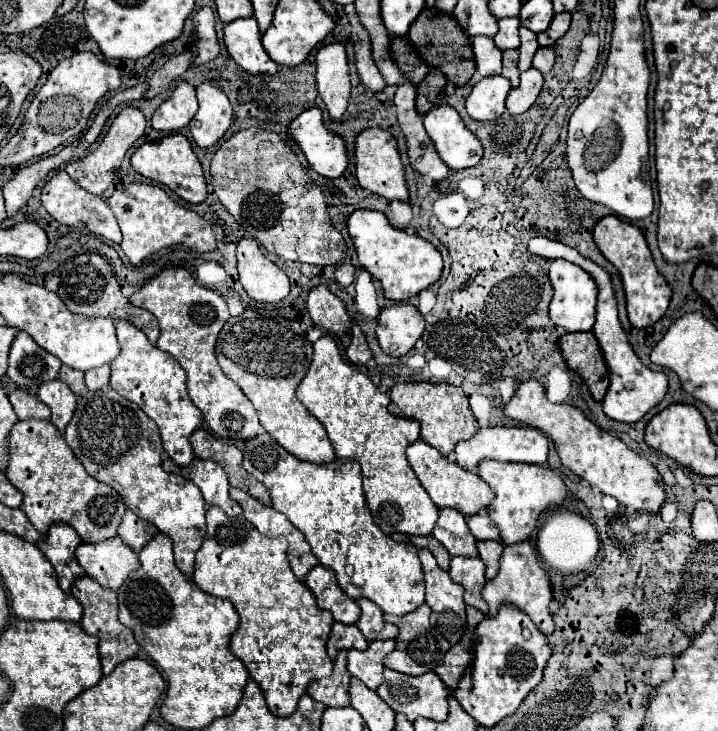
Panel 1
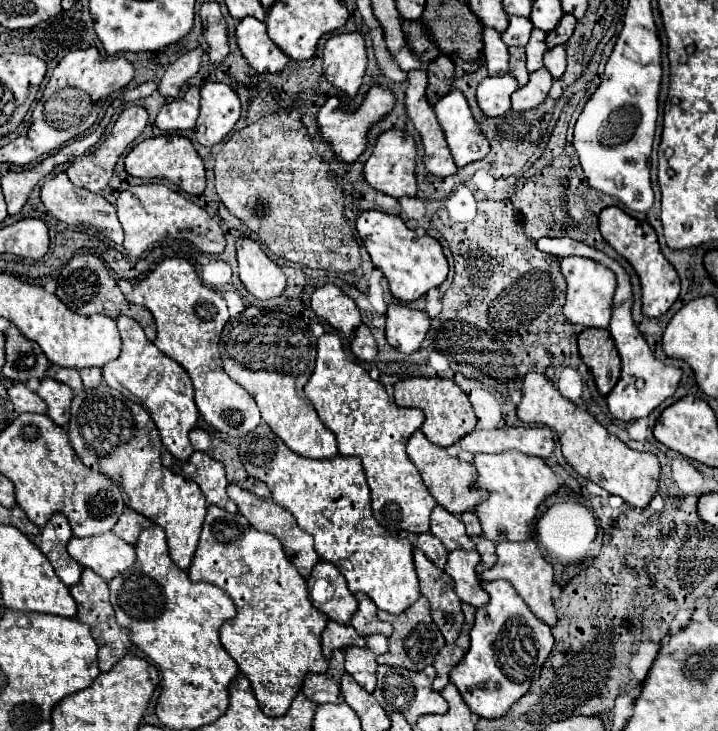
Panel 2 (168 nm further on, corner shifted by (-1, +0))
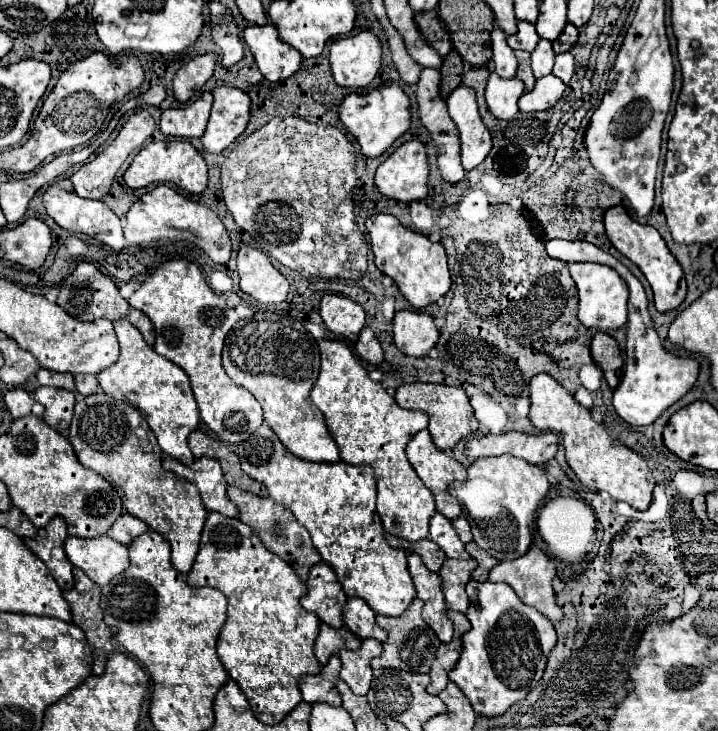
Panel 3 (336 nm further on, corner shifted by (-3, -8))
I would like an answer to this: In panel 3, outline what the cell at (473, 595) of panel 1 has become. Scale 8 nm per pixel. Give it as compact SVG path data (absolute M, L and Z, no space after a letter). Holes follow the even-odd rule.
M445 560L439 576L443 578L443 594L449 610L467 612L471 606L469 596L465 592L465 584L471 580L471 572L477 568L477 560Z

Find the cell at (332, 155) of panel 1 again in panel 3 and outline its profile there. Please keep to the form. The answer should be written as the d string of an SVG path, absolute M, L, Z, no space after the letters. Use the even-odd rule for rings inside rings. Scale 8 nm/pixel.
M385 82L371 90L369 94L349 94L339 106L339 120L345 130L357 140L361 154L365 158L377 158L383 154L411 124L409 98L395 82Z

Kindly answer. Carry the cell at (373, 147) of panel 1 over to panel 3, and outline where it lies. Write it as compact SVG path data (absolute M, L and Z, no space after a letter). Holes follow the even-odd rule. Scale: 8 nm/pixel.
M417 140L401 144L375 174L375 186L387 198L399 202L423 200L427 196L427 154Z

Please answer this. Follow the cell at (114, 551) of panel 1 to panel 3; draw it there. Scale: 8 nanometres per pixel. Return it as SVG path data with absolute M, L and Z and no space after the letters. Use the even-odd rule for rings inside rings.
M75 538L65 540L65 554L73 566L81 568L93 582L105 586L119 572L125 572L129 566L127 548L113 538Z

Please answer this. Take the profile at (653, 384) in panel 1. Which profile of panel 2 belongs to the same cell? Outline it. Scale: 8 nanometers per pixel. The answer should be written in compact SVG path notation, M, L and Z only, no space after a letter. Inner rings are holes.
M541 238L537 240L537 248L547 252L547 254L553 254L557 258L565 258L565 256L585 256L585 258L591 258L595 262L601 262L603 266L611 268L617 276L617 292L615 292L615 298L613 298L613 318L611 318L611 324L609 324L609 332L615 340L615 346L619 350L619 356L621 356L621 378L617 382L617 386L607 394L607 404L609 404L609 412L619 418L619 420L637 420L637 418L645 418L649 416L665 398L673 396L679 382L681 382L681 368L679 366L669 366L669 364L663 364L661 360L655 358L655 354L649 350L647 346L647 340L643 338L643 334L639 332L639 328L635 326L635 320L631 316L631 306L633 306L633 288L631 288L631 280L625 272L625 268L609 258L607 254L579 242L579 240L573 240L573 238ZM641 378L645 382L645 386L641 390L635 388L635 380Z

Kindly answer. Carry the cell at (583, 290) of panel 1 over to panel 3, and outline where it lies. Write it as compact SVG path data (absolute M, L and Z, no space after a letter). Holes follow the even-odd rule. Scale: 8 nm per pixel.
M577 262L569 264L571 278L577 284L579 290L579 312L577 318L583 326L595 328L599 332L611 334L613 330L619 330L627 322L627 284L623 278L609 266L603 264L591 264L591 262Z

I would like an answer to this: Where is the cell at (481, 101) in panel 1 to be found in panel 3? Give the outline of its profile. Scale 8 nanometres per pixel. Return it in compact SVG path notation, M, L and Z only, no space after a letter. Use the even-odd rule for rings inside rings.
M495 72L489 76L487 88L485 88L485 100L489 106L489 112L499 120L511 120L517 110L517 100L523 94L523 82L517 78L503 80L495 76Z

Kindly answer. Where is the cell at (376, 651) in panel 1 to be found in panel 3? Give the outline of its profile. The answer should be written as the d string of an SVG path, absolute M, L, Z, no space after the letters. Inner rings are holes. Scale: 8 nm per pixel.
M367 638L363 640L361 648L351 652L339 652L339 658L343 662L343 668L339 672L339 678L343 678L349 688L359 694L365 696L371 688L371 680L373 680L373 670L371 670L371 660L377 658L383 652L383 644L375 638Z

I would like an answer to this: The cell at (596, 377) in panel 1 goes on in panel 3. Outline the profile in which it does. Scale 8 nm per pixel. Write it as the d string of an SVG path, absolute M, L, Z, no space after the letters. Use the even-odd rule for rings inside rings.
M597 332L591 340L591 358L601 368L609 388L613 390L619 384L619 376L623 368L623 358L617 342L609 334Z

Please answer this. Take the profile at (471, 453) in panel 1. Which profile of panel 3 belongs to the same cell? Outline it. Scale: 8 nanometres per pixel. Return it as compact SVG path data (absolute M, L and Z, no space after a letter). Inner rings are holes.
M507 432L501 436L483 436L471 438L465 444L465 456L469 460L485 458L485 456L501 456L511 454L515 458L523 458L531 464L545 464L555 458L559 440L553 432L543 434L521 434L521 432Z

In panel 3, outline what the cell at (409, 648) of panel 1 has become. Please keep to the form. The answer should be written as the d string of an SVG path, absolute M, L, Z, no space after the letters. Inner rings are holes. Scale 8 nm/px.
M415 598L411 602L411 606L401 616L395 616L395 618L377 616L377 624L383 630L387 630L389 638L383 644L383 654L379 658L371 660L373 668L399 668L399 670L405 670L405 672L429 672L431 670L431 664L435 660L435 652L441 646L441 640L425 624L421 610L423 610L423 600Z

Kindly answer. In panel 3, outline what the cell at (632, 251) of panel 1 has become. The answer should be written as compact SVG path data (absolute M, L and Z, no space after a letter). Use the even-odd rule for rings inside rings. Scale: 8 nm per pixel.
M613 206L605 212L605 232L607 232L607 238L611 240L611 244L623 256L627 256L635 266L639 266L639 270L645 274L645 278L653 290L655 308L661 314L675 310L685 300L687 288L685 288L683 270L681 270L679 262L673 258L673 254L669 252L669 248L665 246L665 240L661 238L661 234L653 226L639 224L625 212L623 206Z

